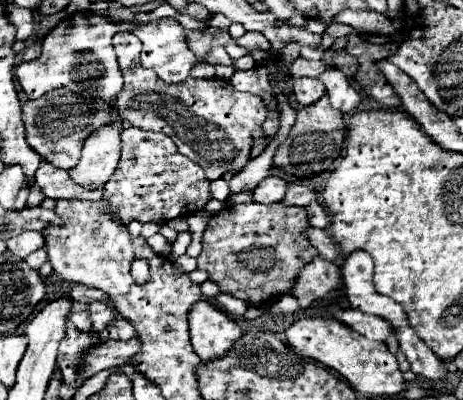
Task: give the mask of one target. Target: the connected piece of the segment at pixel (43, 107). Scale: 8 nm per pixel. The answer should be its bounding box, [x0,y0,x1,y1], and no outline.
[22,90,110,170]

